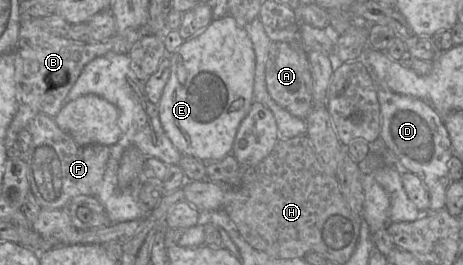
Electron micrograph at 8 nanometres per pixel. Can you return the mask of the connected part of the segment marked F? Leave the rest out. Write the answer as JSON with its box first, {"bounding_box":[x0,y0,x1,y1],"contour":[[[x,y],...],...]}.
{"bounding_box":[24,113,110,210],"contour":[[[38,113],[26,128],[31,134],[31,144],[24,161],[27,165],[27,179],[30,192],[41,209],[56,210],[73,197],[95,196],[98,192],[110,156],[110,146],[80,146],[55,123],[54,118]]]}

